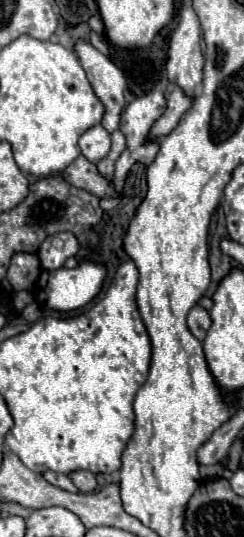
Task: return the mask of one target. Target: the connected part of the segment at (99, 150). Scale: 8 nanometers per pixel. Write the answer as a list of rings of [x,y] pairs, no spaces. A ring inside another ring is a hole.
[[[92,126],[90,130],[86,130],[82,136],[80,136],[80,150],[82,154],[90,160],[90,162],[100,162],[108,150],[110,150],[110,134],[100,126]]]

